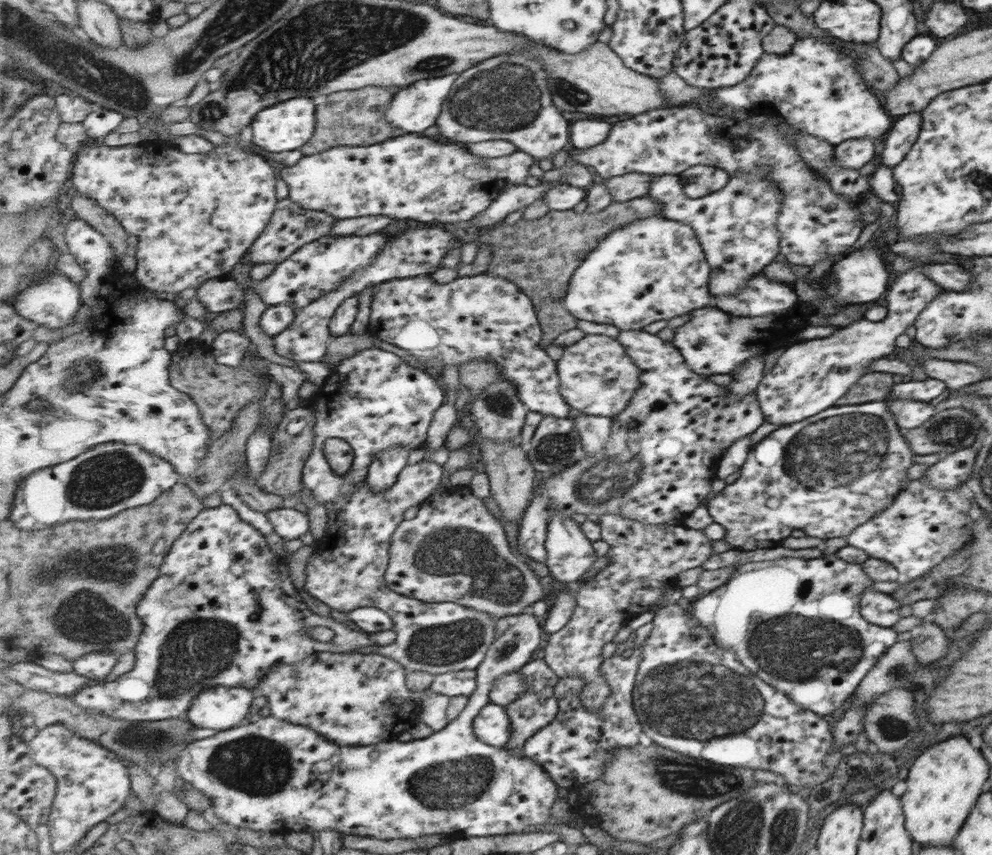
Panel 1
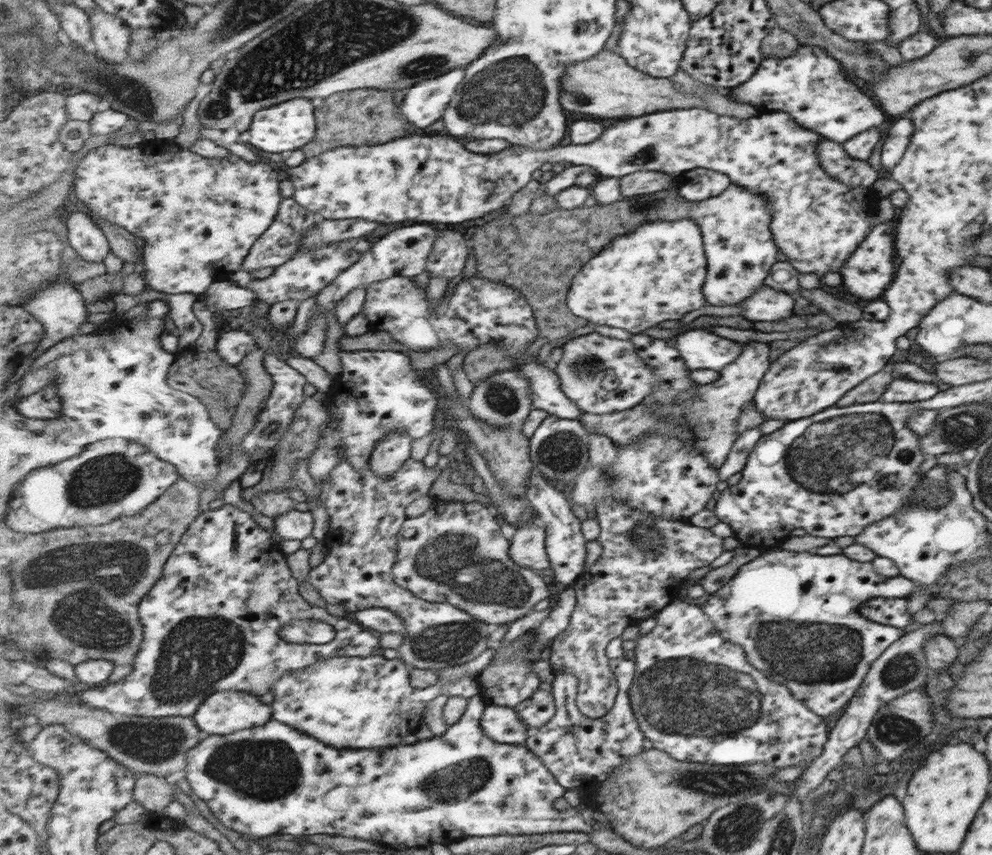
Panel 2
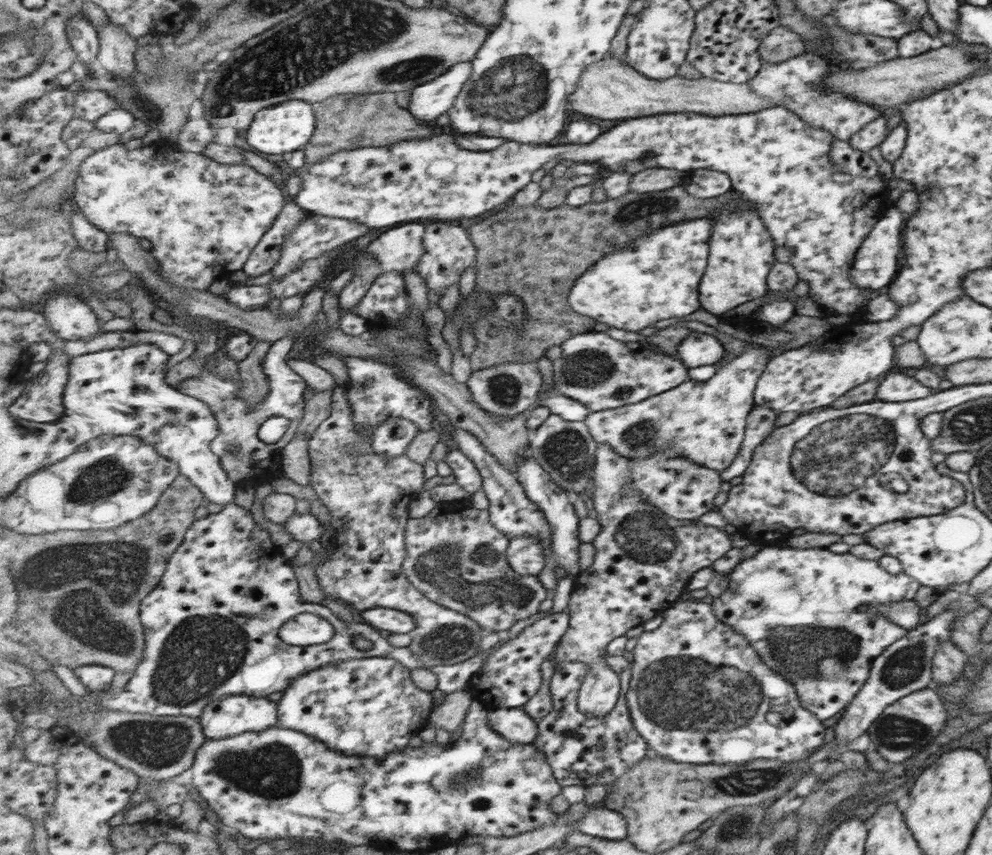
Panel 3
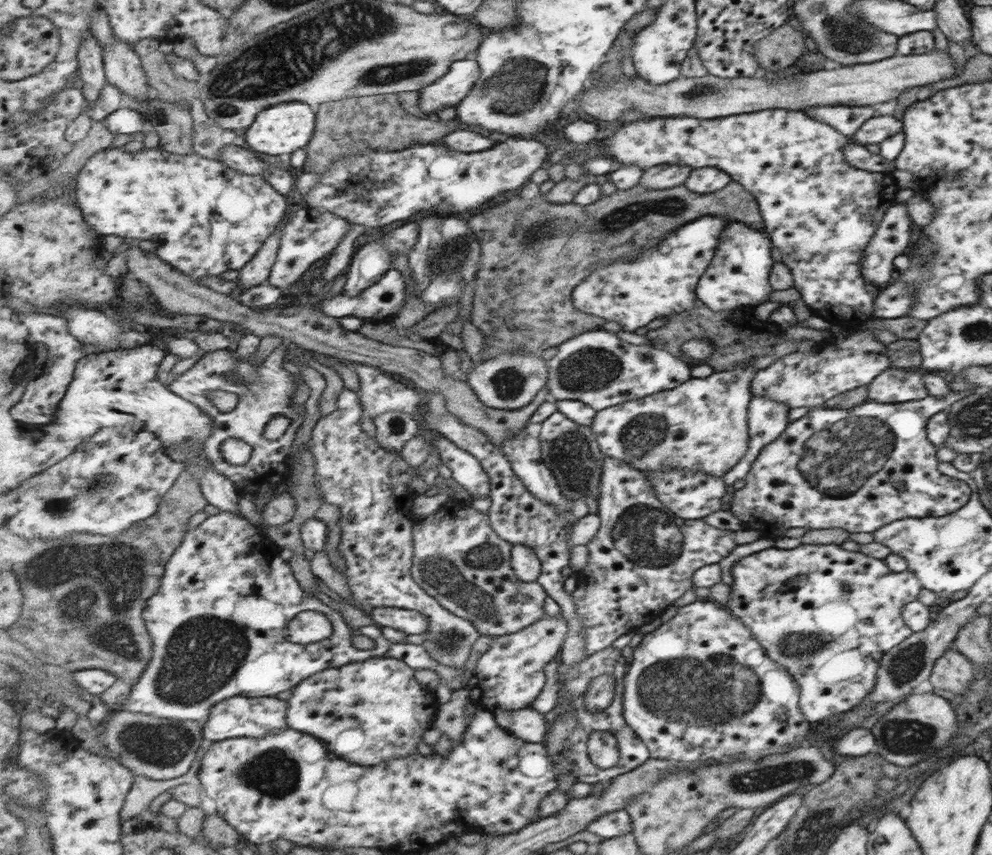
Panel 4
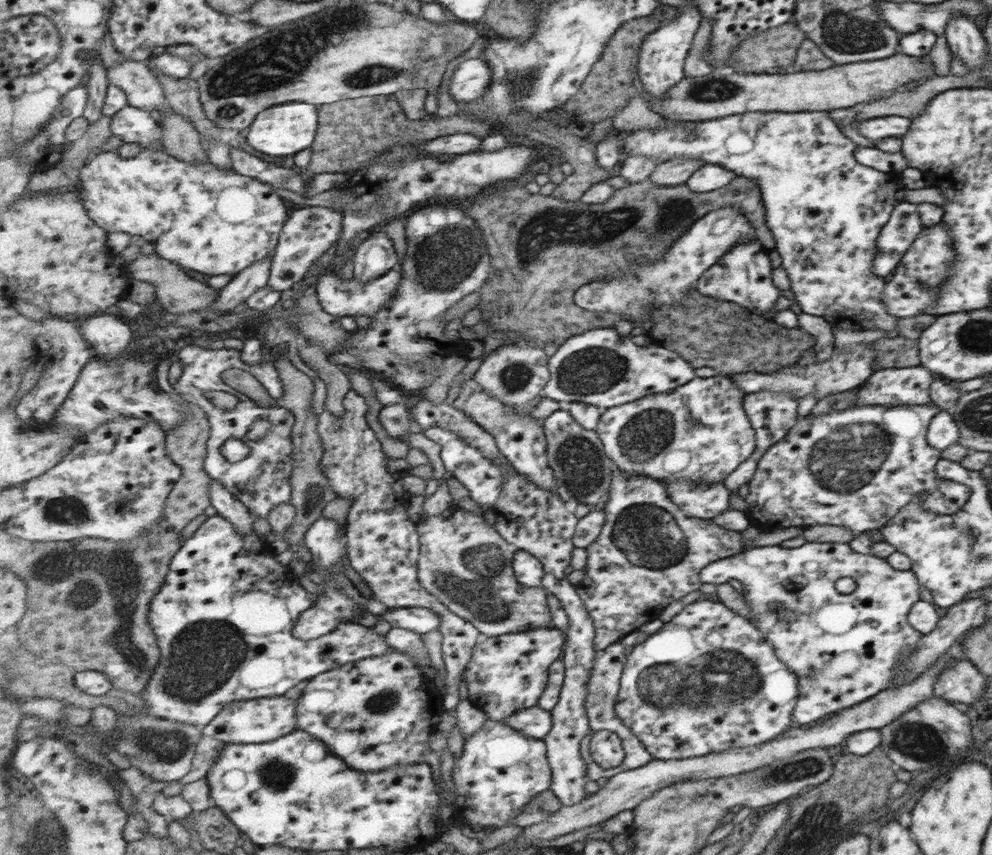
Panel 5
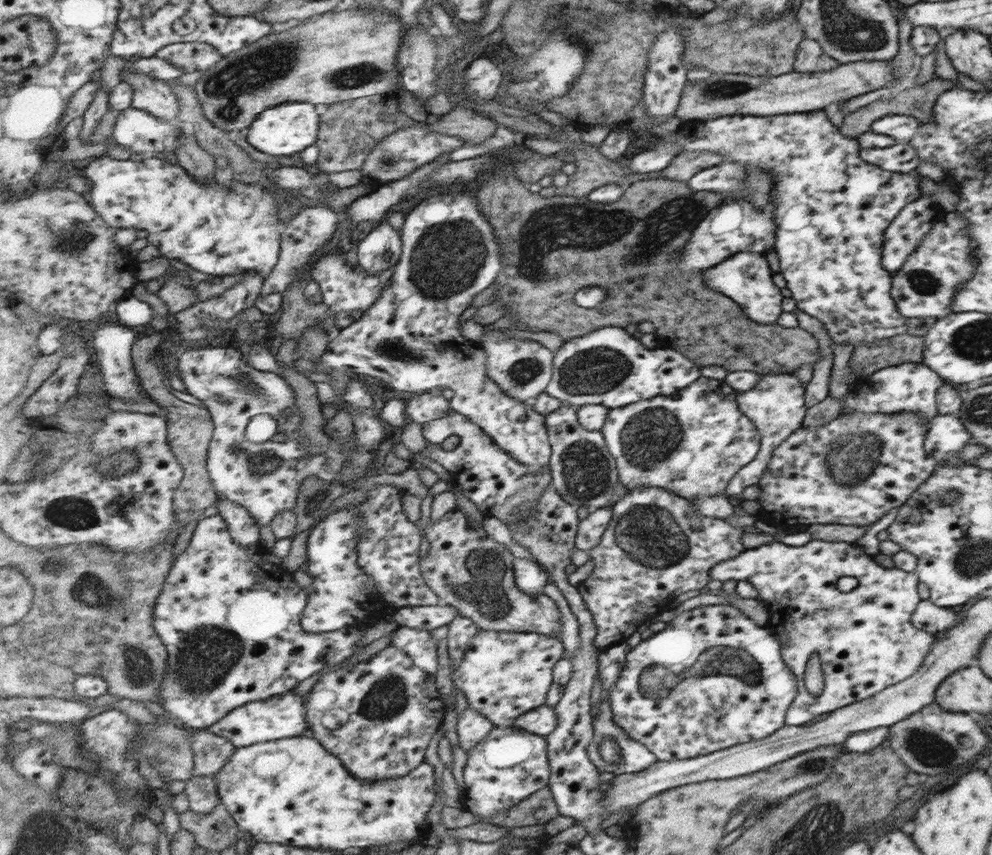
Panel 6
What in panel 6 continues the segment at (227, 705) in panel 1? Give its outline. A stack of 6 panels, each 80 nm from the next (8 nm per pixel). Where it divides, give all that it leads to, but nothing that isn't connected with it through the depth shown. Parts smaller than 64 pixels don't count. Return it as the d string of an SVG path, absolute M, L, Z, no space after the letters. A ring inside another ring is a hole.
M292 691L271 697L267 700L250 702L232 710L226 717L221 718L216 725L206 730L213 734L227 738L235 747L252 746L261 742L277 741L285 738L312 735L309 723L306 721L307 695L297 695Z

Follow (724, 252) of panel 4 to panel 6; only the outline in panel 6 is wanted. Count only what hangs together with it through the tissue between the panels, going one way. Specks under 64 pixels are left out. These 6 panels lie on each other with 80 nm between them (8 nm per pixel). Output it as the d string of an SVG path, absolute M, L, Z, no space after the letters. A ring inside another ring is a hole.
M741 251L741 253L733 254L732 257L725 258L720 265L705 269L703 278L709 290L737 302L737 306L743 307L747 318L755 324L763 324L763 326L775 324L783 312L781 294L779 294L779 288L771 284L771 272L767 268L767 262L763 256L753 254L753 251Z

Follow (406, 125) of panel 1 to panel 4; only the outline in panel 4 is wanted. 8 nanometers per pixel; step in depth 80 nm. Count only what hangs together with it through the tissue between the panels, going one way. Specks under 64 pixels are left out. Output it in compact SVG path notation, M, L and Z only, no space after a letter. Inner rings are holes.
M459 60L436 83L420 90L420 107L426 114L436 113L446 106L456 107L472 92L480 77L477 60Z

